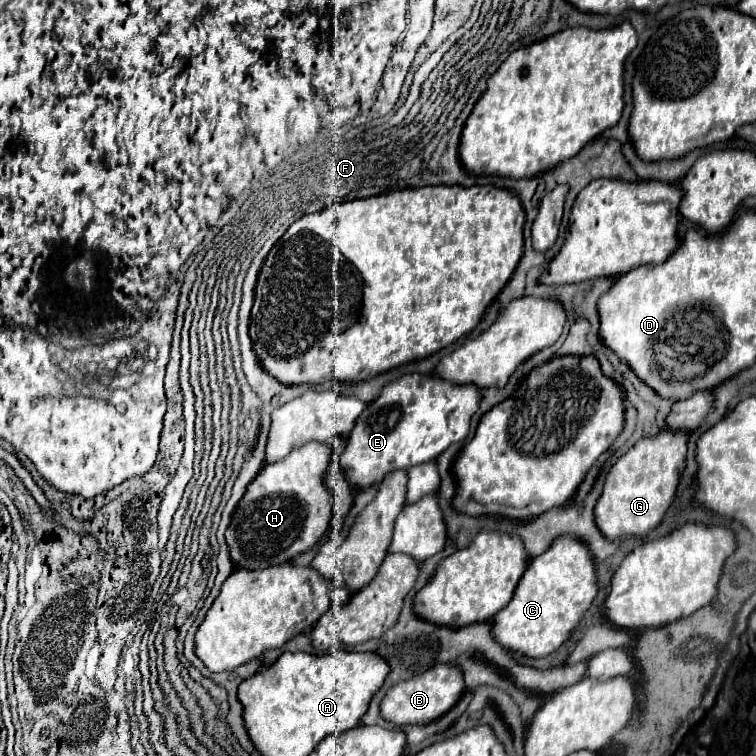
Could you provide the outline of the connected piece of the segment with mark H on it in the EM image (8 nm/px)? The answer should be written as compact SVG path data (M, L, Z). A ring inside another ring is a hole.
M308 442L302 448L292 450L286 458L276 464L266 464L262 472L252 480L244 498L232 514L230 528L226 532L226 542L230 546L232 562L238 568L268 568L294 560L302 552L316 546L316 542L326 534L330 520L334 516L334 500L328 492L326 476L332 462L334 450L326 442Z

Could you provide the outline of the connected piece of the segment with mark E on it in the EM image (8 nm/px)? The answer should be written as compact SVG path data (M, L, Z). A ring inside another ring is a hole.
M404 374L396 382L390 382L378 400L366 406L364 414L356 420L356 426L352 430L352 436L346 444L346 448L340 454L340 470L344 478L354 488L368 488L374 484L380 484L386 474L392 470L408 470L416 464L436 460L450 444L462 442L468 436L470 430L470 418L478 410L480 404L480 390L474 384L458 386L452 384L440 376L430 374Z

